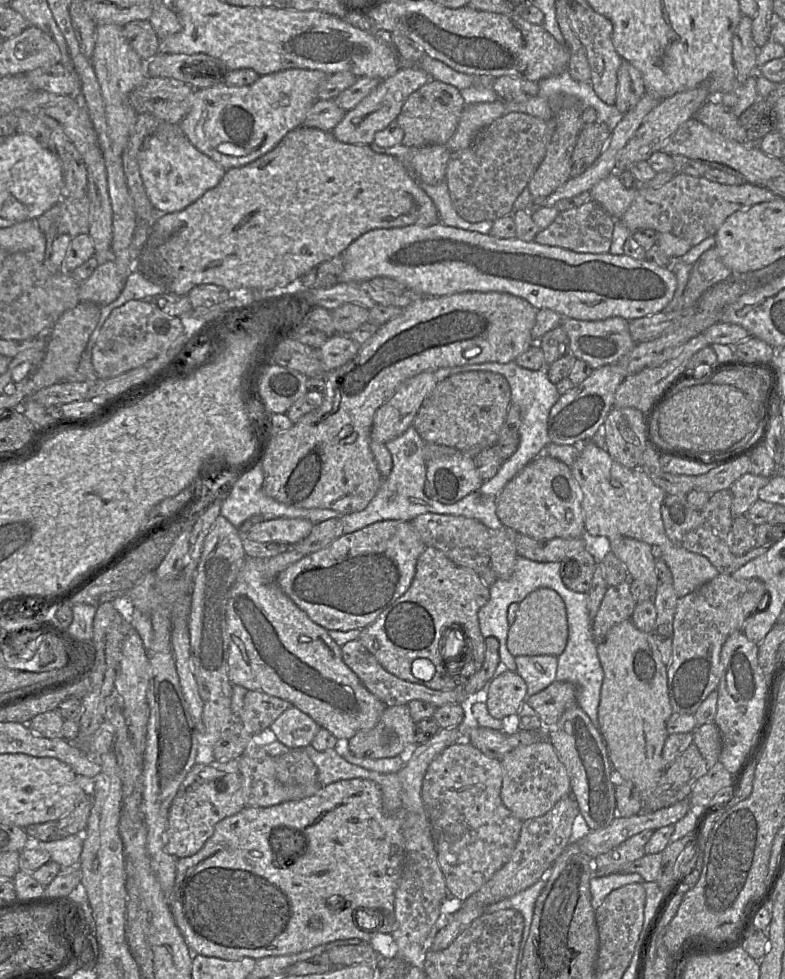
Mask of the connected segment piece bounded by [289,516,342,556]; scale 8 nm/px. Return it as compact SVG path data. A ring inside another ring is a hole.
M338 516L314 524L311 533L305 539L289 546L307 556L331 544L341 533L342 517Z

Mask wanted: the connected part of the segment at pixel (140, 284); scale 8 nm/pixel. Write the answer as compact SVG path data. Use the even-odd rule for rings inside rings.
M135 269L128 277L125 287L118 298L112 303L100 307L99 321L91 334L86 349L93 349L98 335L111 312L131 300L150 300L157 295L163 294L166 289L148 280L140 270Z

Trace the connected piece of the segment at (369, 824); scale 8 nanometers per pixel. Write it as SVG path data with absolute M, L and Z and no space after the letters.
M367 779L341 780L331 783L313 796L283 802L270 807L245 807L235 815L218 822L213 835L196 854L177 859L174 889L170 907L176 925L194 955L237 961L245 957L258 960L310 950L336 940L358 938L368 942L375 933L391 933L395 924L394 898L404 866L404 843L401 818L385 811L379 786Z

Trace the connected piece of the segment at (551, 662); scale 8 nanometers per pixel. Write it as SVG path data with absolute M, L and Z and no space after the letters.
M517 656L515 664L516 673L526 683L528 697L542 691L556 680L557 656Z

